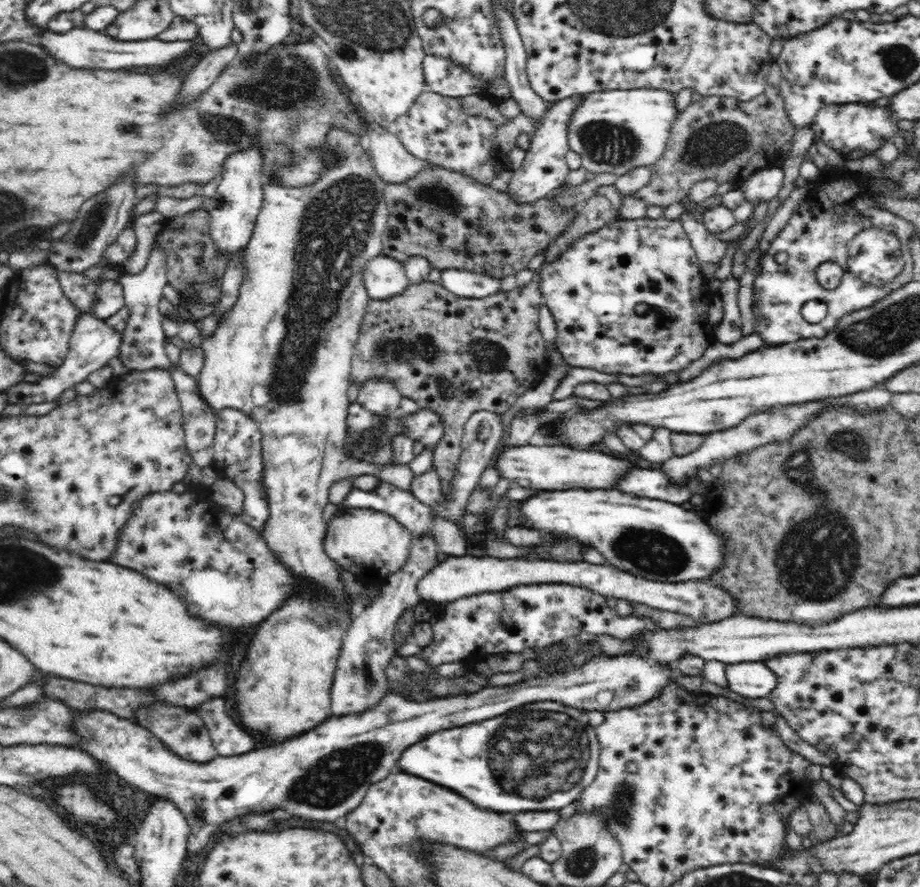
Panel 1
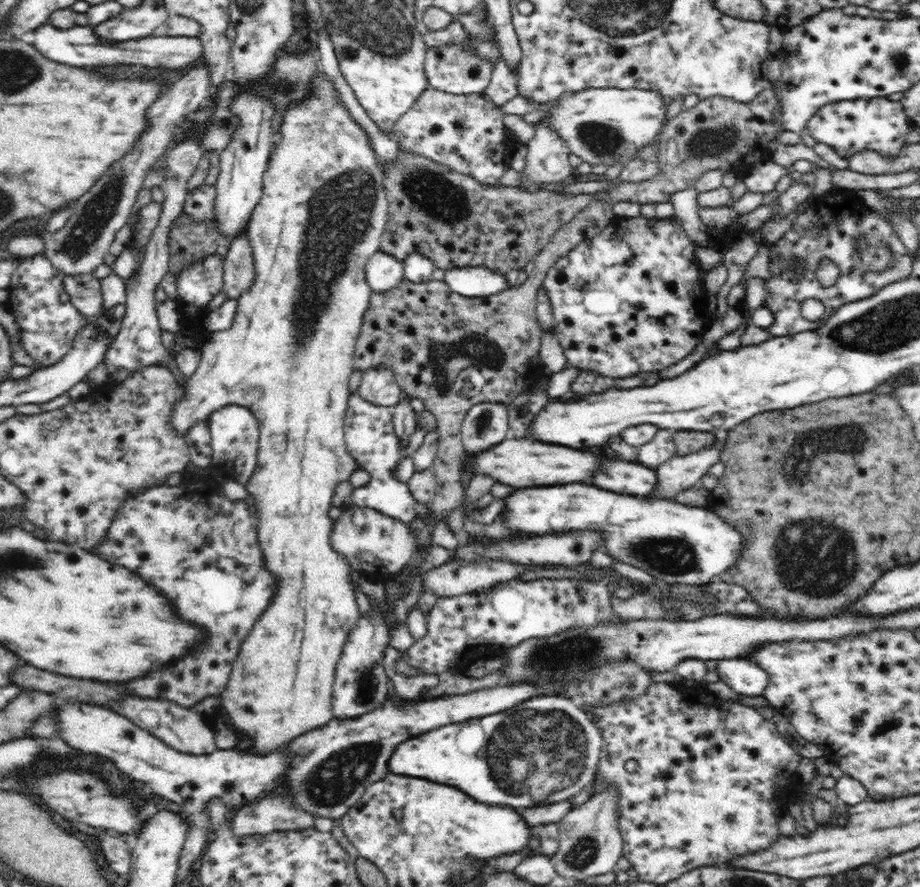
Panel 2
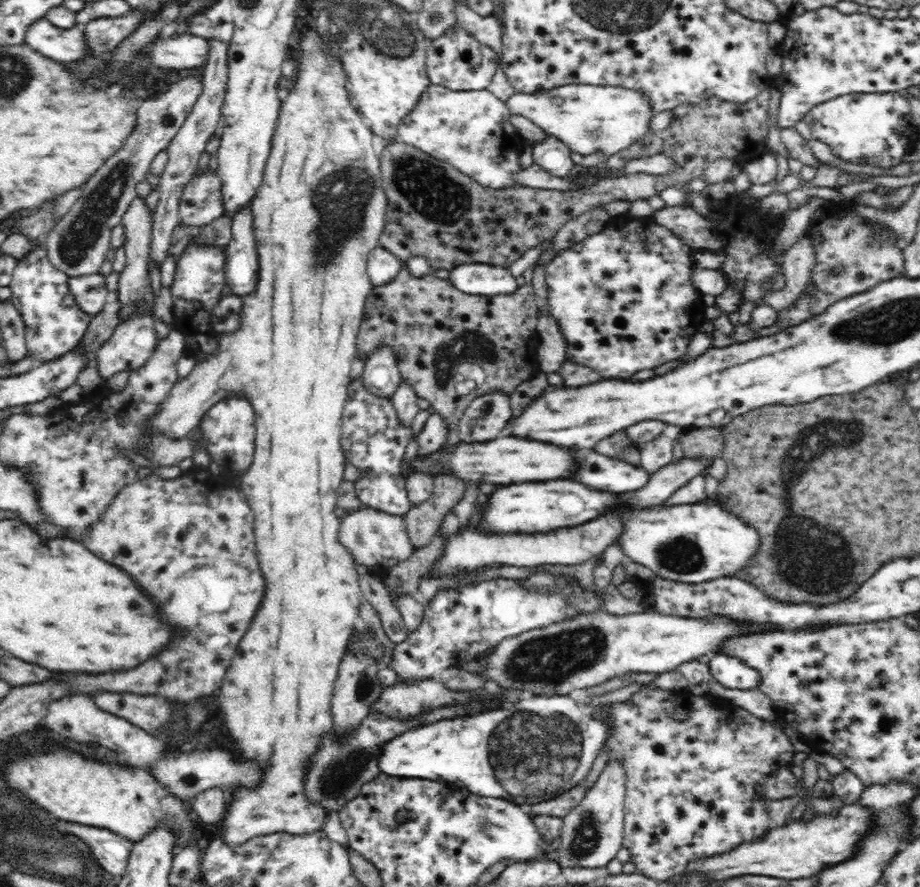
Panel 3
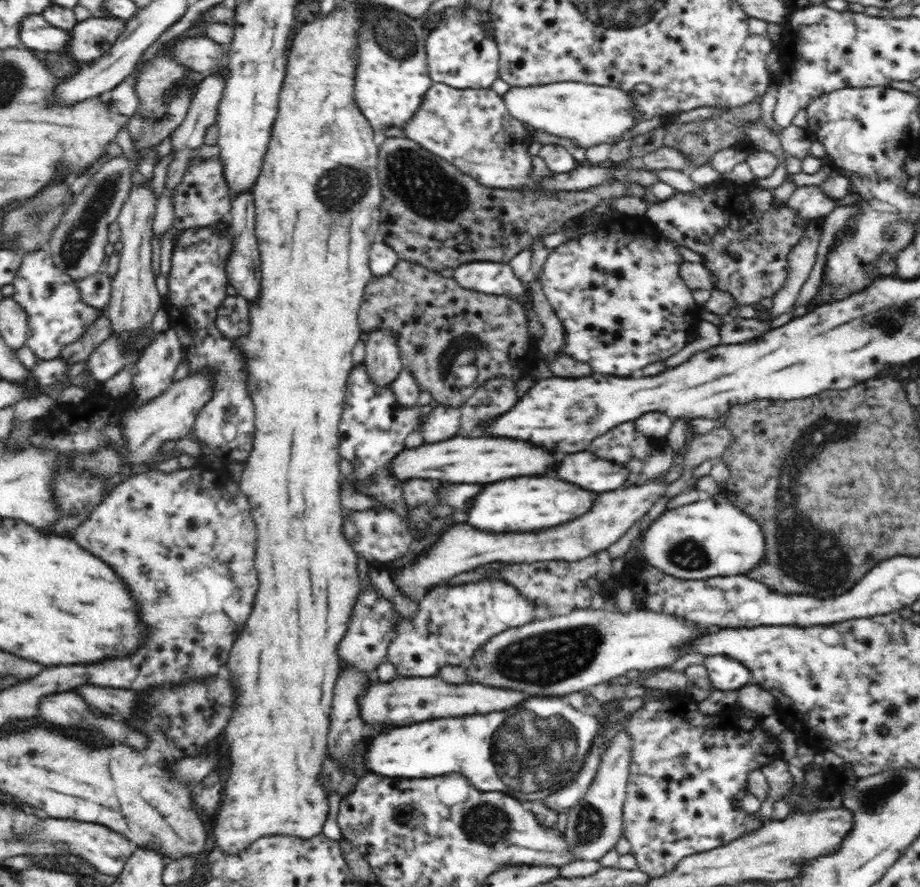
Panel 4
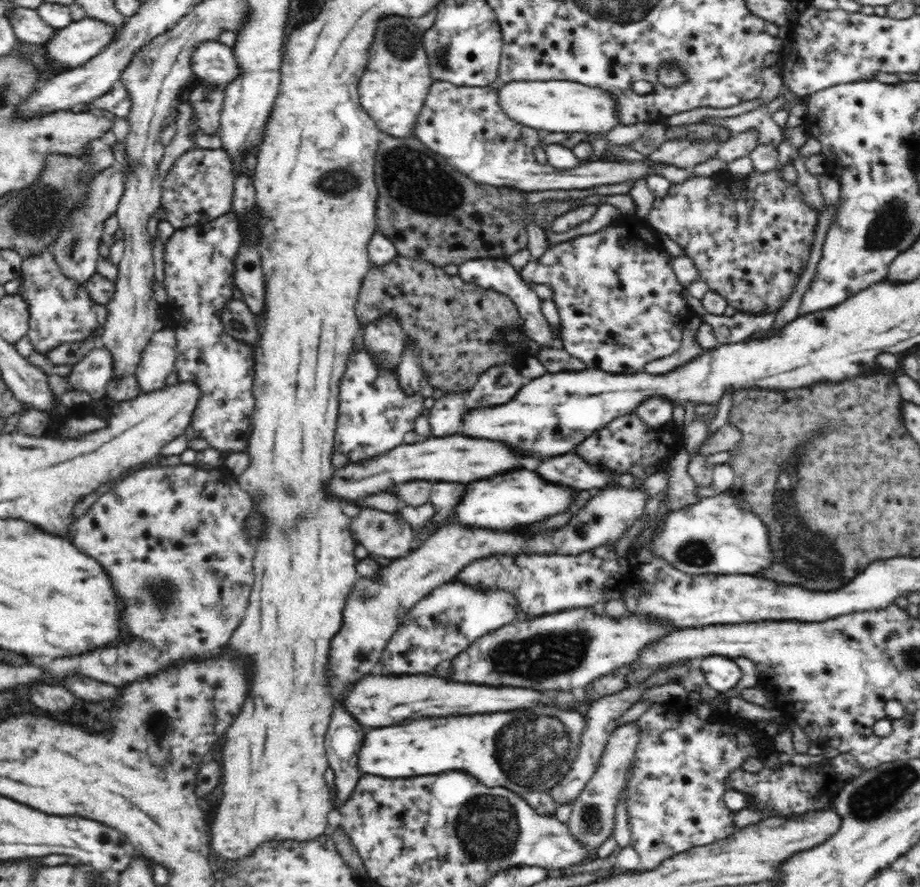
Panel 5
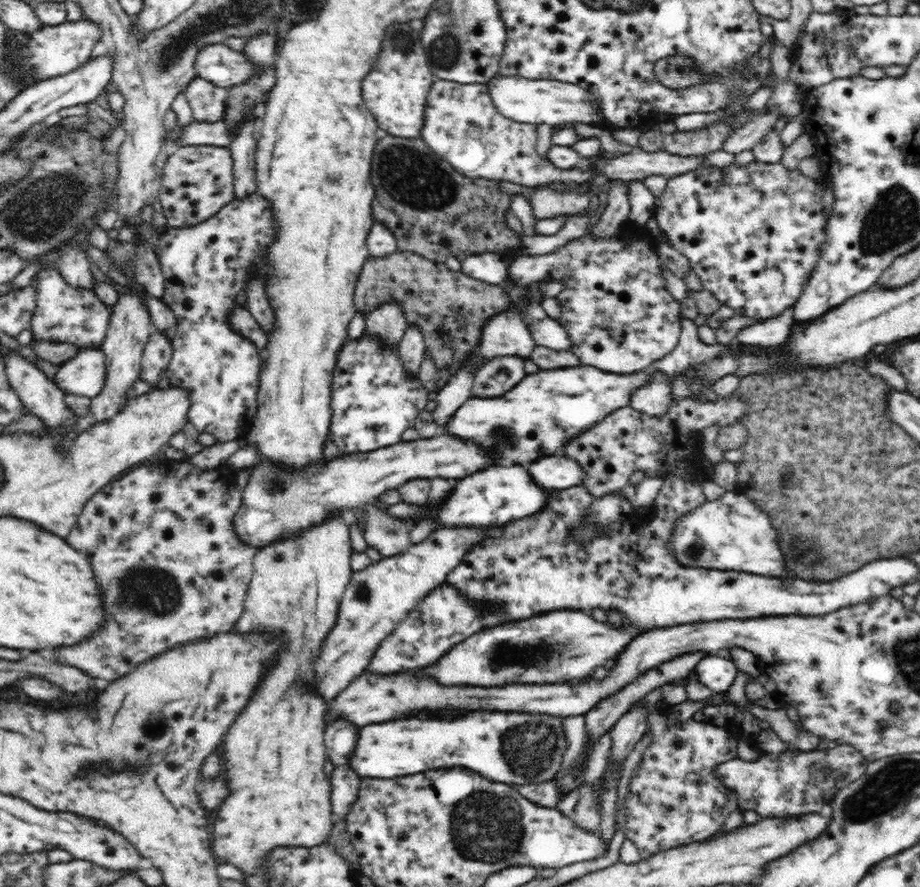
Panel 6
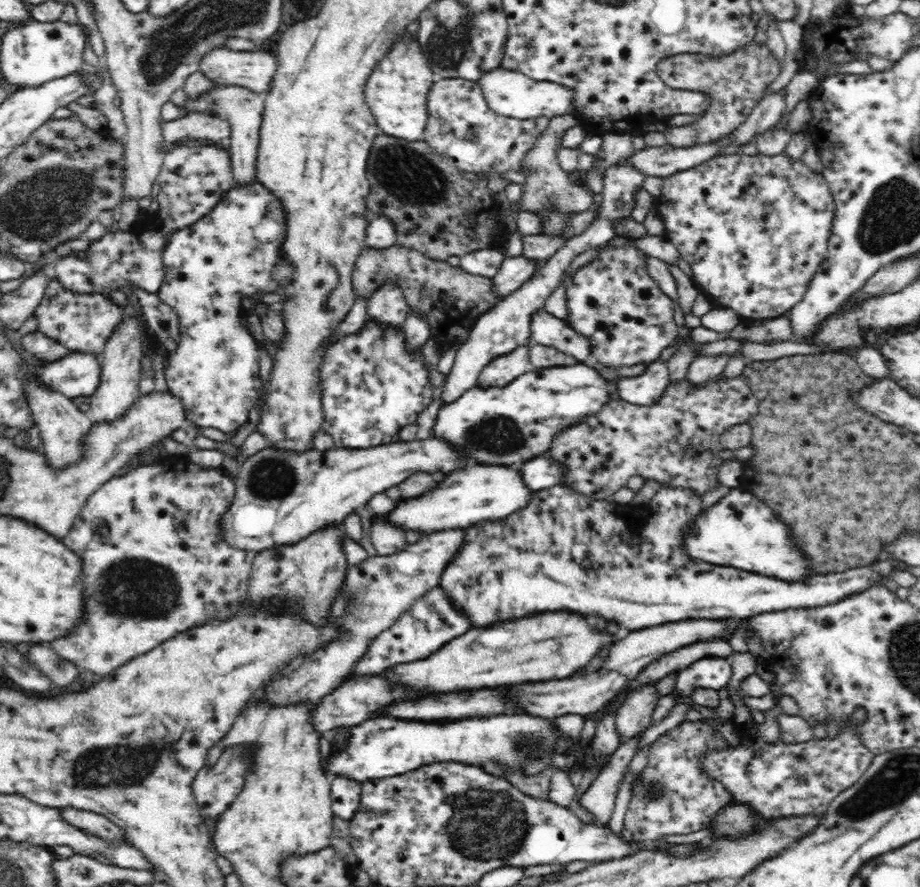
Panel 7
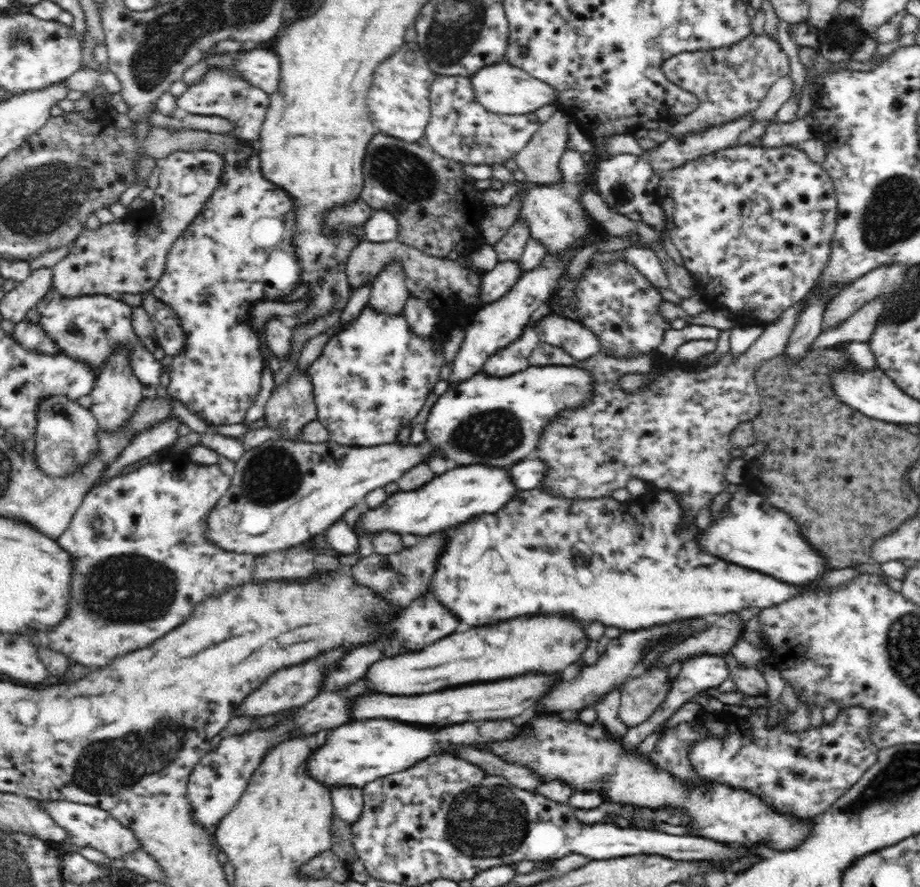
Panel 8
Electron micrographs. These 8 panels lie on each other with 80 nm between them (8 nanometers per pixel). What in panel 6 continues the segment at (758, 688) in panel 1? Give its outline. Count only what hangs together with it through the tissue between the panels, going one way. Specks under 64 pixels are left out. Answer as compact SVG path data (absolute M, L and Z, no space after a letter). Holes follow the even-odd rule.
M706 655L696 664L692 674L697 675L706 691L712 688L717 693L726 693L738 674L738 668L728 655Z

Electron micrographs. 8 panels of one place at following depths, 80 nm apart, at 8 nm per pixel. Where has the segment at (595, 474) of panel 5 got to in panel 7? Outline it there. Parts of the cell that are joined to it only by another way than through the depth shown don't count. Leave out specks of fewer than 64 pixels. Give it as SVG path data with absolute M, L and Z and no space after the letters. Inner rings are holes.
M540 455L534 460L528 460L522 464L520 474L526 482L526 487L532 491L552 488L552 486L562 486L564 484L564 465L550 458L550 456Z

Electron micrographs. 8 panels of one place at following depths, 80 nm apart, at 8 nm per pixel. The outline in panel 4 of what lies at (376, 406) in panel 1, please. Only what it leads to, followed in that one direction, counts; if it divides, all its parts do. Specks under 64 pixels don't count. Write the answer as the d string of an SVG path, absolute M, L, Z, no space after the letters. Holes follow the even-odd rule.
M372 330L364 338L366 373L378 387L390 387L403 370L394 335L391 330Z

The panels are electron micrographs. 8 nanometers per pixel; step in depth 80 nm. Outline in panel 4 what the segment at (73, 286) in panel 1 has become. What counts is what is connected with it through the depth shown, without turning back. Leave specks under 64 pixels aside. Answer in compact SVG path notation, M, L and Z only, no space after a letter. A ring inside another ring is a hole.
M106 271L75 279L80 291L80 298L88 305L98 309L105 309L111 299L111 282Z

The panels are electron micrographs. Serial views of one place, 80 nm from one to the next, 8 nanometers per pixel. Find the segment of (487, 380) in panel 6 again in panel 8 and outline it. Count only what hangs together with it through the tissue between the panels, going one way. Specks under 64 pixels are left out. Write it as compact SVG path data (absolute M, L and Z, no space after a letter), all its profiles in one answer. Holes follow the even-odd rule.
M528 322L522 336L508 344L506 348L494 352L483 364L483 370L488 377L500 379L513 376L518 372L527 370L530 367L528 358L532 351L540 344L535 324Z

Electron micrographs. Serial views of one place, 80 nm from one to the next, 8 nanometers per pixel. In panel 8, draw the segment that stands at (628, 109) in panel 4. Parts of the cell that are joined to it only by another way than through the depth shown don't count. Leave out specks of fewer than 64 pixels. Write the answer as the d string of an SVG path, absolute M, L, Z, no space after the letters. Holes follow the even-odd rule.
M508 62L484 66L478 72L470 76L474 85L476 99L485 109L496 114L520 115L536 112L542 106L548 104L556 105L559 109L558 93L550 84L546 84L533 76L530 76L524 69L512 66Z

